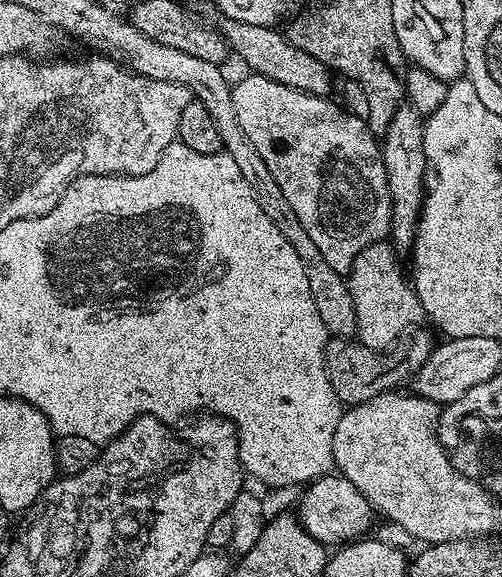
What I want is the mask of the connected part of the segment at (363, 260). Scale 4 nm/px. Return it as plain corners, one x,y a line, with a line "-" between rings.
389,241
373,242
358,253
348,272
350,295
356,308
357,341
379,352
389,351
389,346
402,333
405,335
413,331
414,322
423,321
424,318
420,300
407,275
406,278
402,275
402,266
394,253
395,247

